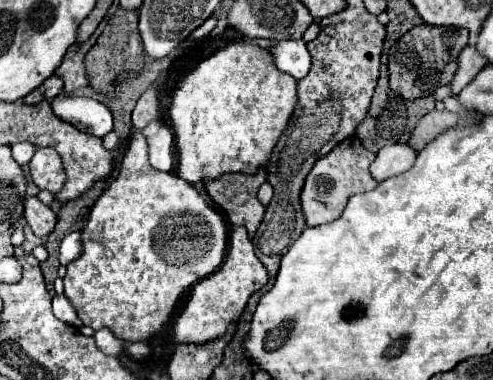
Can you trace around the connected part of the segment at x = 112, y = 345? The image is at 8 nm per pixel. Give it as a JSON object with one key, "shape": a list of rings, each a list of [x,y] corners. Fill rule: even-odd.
{"shape":[[[98,330],[94,334],[94,340],[98,344],[98,348],[108,354],[108,356],[120,356],[124,352],[124,342],[122,340],[116,340],[116,336],[110,332],[110,330]]]}

